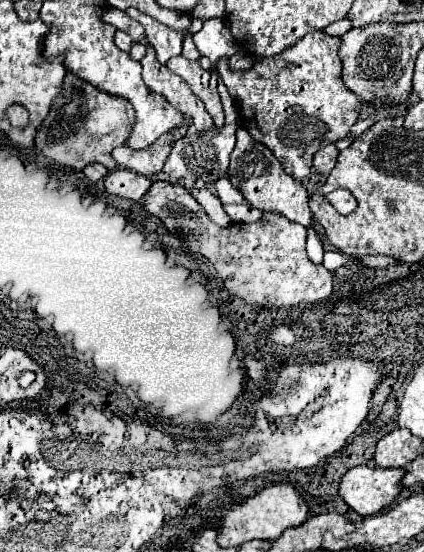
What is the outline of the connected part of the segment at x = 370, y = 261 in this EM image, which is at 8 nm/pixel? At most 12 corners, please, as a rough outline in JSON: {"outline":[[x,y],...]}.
{"outline":[[381,255],[360,257],[360,264],[368,268],[383,268],[399,261]]}

